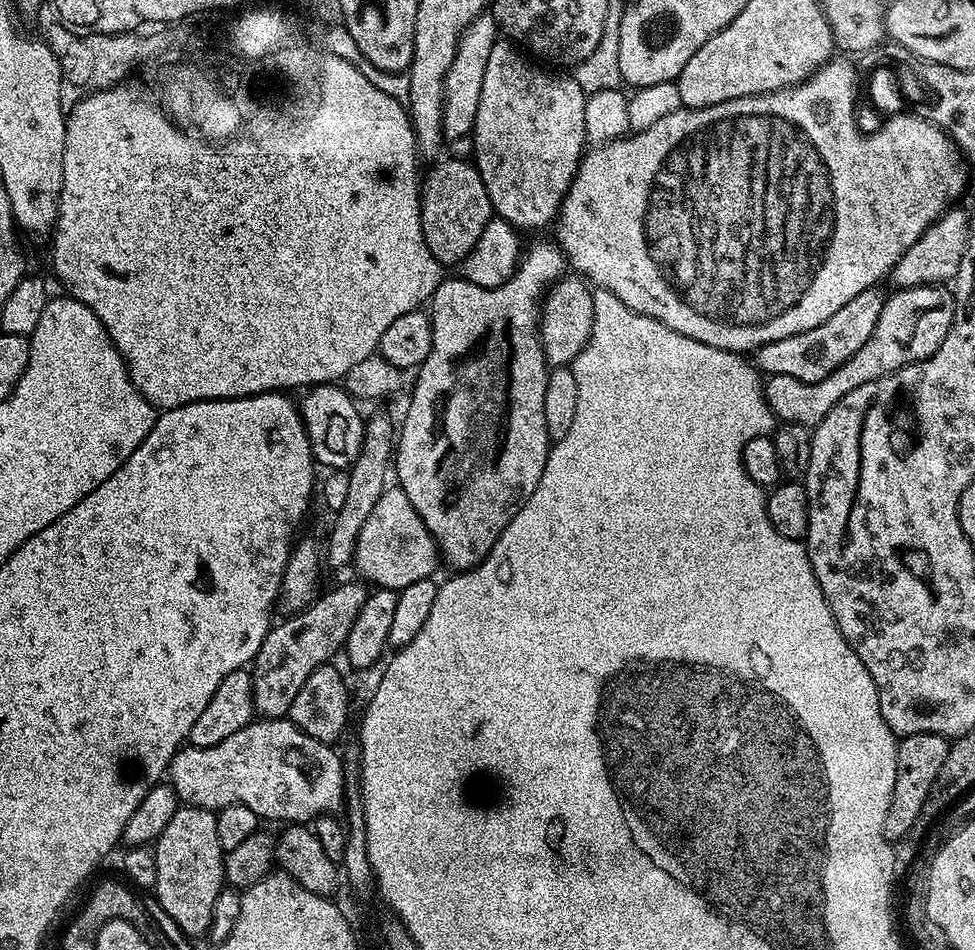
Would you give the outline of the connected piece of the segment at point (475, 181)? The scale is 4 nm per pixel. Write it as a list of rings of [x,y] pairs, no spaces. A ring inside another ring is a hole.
[[[468,158],[444,159],[437,159],[428,177],[425,175],[422,180],[422,234],[430,254],[434,254],[439,264],[458,266],[472,253],[478,238],[482,238],[482,230],[494,219],[494,213],[490,194],[486,194],[486,182],[482,182],[482,174],[475,163]]]

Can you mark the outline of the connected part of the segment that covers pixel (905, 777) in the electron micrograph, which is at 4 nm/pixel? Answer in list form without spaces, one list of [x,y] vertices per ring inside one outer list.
[[[910,734],[897,743],[894,790],[884,819],[884,836],[890,842],[900,841],[916,825],[918,814],[934,786],[934,778],[938,778],[938,770],[942,770],[942,762],[946,762],[949,747],[949,737],[938,734]]]

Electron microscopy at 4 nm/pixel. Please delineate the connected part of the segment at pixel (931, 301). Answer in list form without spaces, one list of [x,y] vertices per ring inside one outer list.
[[[927,284],[917,288],[902,288],[891,293],[884,301],[882,314],[878,314],[878,322],[874,326],[874,334],[866,338],[866,346],[858,350],[838,370],[834,370],[822,382],[802,382],[798,378],[790,378],[786,374],[768,376],[763,381],[764,397],[770,406],[773,417],[785,424],[807,424],[815,426],[850,390],[858,390],[858,386],[866,386],[866,382],[874,382],[878,378],[897,372],[908,364],[918,364],[930,358],[938,346],[942,346],[942,338],[950,330],[954,322],[954,298],[947,287],[938,284]]]

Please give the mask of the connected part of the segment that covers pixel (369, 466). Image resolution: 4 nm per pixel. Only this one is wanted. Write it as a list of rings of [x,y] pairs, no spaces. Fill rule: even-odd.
[[[376,412],[364,421],[364,437],[362,450],[358,450],[358,458],[347,469],[350,482],[346,485],[346,498],[340,508],[335,509],[332,529],[328,532],[328,541],[322,544],[322,560],[332,568],[349,567],[352,555],[358,542],[358,534],[362,534],[362,525],[370,516],[370,510],[382,498],[384,489],[390,484],[390,469],[394,464],[394,424],[384,412]],[[389,476],[389,480],[388,480]]]

